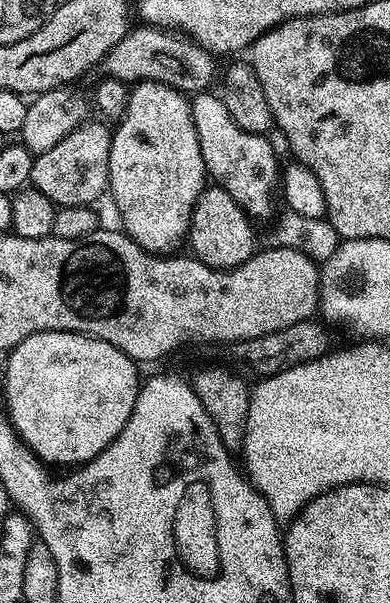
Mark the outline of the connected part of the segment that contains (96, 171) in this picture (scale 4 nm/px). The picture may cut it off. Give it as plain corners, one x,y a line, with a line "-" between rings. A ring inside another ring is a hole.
101,120
83,121
75,126
67,137
60,139
60,143
56,143
56,147
52,147
52,151
35,156
29,184
44,195
48,195
48,199
56,207
64,205
93,206
94,200
101,193
107,192
110,183
111,136
111,130

